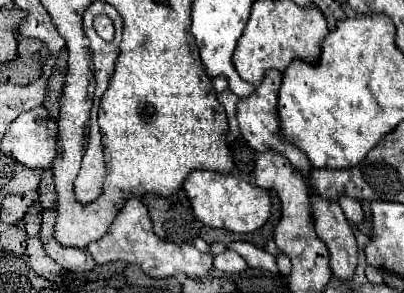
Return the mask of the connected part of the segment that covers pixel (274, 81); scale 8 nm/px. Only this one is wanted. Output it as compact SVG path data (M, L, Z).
M269 69L265 71L265 77L261 79L261 83L255 87L255 91L249 97L241 97L237 103L237 121L239 121L239 129L241 135L249 141L249 145L257 151L265 151L265 149L275 149L279 153L283 153L297 169L301 171L309 171L311 165L307 161L307 157L293 145L289 145L287 141L279 139L279 119L277 119L277 93L279 93L279 85L281 85L281 73L277 69Z

